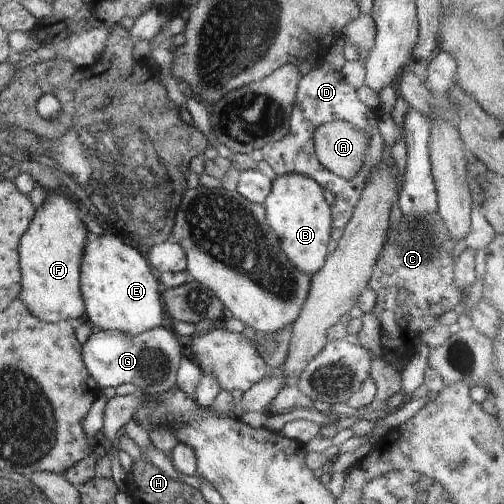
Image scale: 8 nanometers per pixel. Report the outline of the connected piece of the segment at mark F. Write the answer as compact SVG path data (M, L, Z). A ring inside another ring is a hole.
M49 191L19 242L21 299L32 316L56 324L80 318L86 312L80 271L90 232L83 220L84 208L76 200Z

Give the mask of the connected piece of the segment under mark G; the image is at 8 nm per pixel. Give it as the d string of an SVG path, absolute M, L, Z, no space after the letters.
M161 325L138 336L96 329L82 345L84 364L100 390L128 383L144 394L162 394L174 388L182 354L176 334Z

